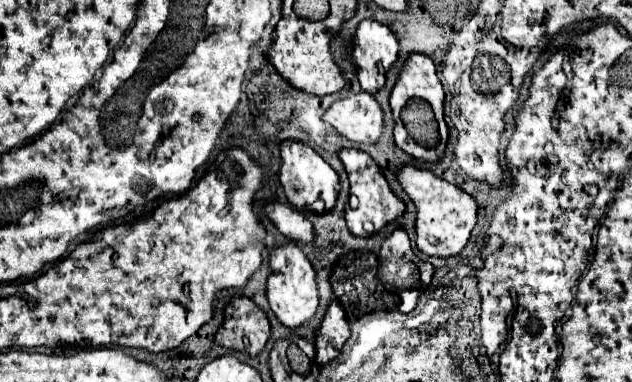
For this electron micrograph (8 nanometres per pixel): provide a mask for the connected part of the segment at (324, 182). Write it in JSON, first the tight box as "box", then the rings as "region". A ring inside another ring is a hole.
{"box":[280,140,338,210],"region":[[[284,140],[280,144],[280,184],[284,188],[284,194],[290,204],[296,208],[308,208],[316,198],[322,198],[326,202],[326,210],[330,210],[338,198],[338,174],[330,168],[330,164],[316,154],[310,146],[294,140]]]}

